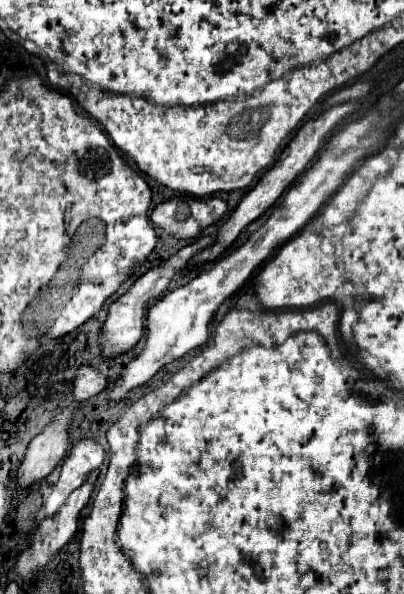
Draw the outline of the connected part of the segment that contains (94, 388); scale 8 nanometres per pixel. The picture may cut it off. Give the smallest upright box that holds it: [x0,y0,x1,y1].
[71,366,107,402]

